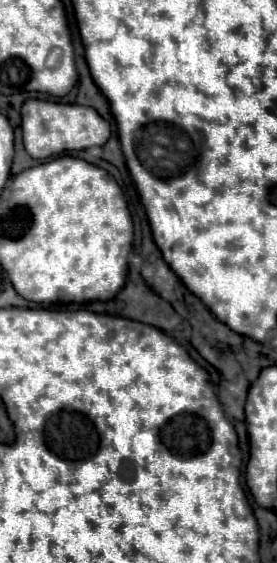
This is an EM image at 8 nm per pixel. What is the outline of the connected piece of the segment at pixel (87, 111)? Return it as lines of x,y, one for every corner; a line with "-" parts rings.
28,99
22,107
24,147
34,159
48,159
62,151
80,151
94,145
104,145
110,139
110,123
98,115
94,107
62,105
40,99

